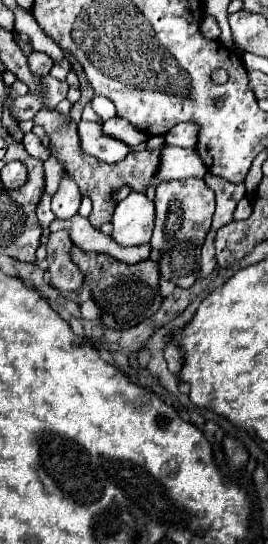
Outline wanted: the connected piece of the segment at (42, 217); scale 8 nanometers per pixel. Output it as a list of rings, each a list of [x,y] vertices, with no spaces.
[[[46,191],[42,193],[42,199],[40,199],[40,203],[37,206],[36,214],[38,223],[42,229],[46,229],[56,219],[54,213],[52,213],[52,209],[50,209],[50,195]]]

